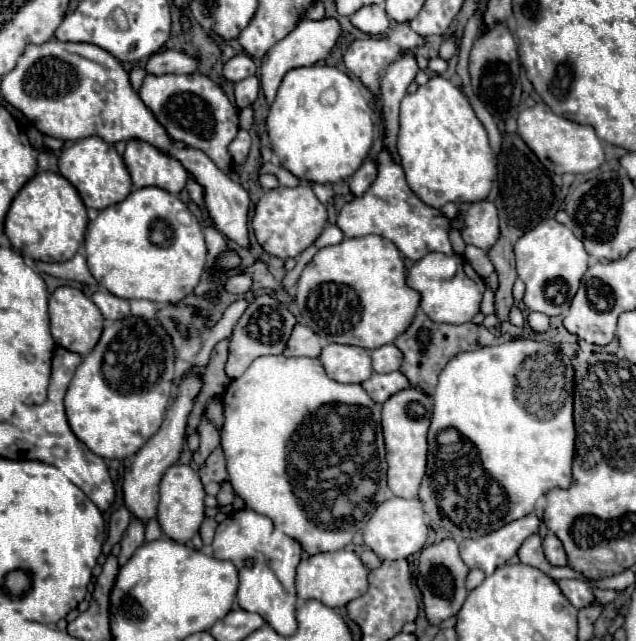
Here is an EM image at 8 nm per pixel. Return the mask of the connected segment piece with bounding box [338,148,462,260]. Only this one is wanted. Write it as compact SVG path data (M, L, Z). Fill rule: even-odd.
M382 148L382 152L376 158L378 158L378 178L368 188L368 192L362 194L362 198L354 198L352 202L342 206L342 210L338 212L338 228L348 238L368 236L368 234L384 236L384 238L392 240L398 246L398 250L410 260L420 260L422 256L426 256L430 252L452 254L448 230L450 230L450 226L462 230L462 220L450 222L448 218L440 216L440 212L436 208L424 204L410 190L402 166L392 162L386 148Z

